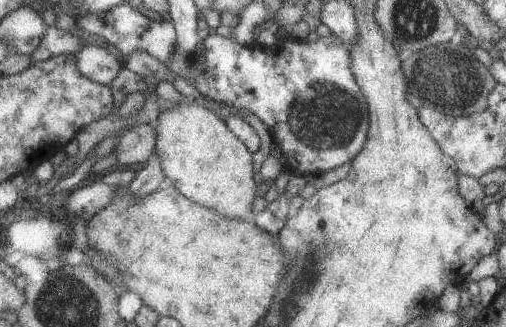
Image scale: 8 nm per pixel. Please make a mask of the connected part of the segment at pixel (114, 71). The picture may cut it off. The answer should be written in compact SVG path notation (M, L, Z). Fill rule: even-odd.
M87 45L83 47L77 57L77 65L81 74L89 77L91 81L111 86L111 83L119 77L125 62L115 55L110 55L105 47L99 45Z

